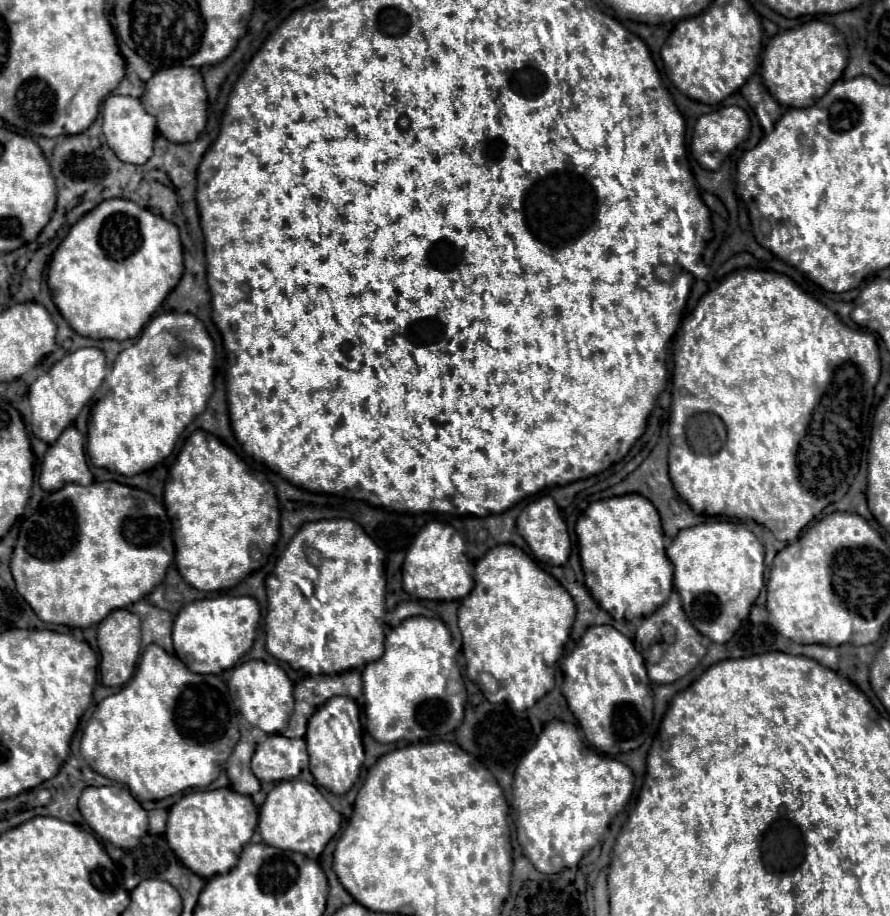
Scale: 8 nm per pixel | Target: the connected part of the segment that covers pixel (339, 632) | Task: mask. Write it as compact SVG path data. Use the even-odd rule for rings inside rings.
M347 518L307 522L293 536L289 546L265 581L267 652L309 676L363 670L365 664L383 656L385 641L385 552L365 534L361 524Z

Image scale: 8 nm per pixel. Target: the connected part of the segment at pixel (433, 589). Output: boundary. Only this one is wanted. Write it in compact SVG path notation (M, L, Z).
M429 522L415 536L403 562L403 590L419 600L461 600L474 587L473 565L466 556L466 546L460 534L449 524Z

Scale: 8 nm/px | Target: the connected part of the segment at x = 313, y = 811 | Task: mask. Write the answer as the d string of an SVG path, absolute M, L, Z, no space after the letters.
M285 780L279 782L265 798L265 804L259 812L259 834L265 844L279 850L301 852L307 858L317 858L327 842L339 832L341 814L331 808L325 796L309 782L303 780Z

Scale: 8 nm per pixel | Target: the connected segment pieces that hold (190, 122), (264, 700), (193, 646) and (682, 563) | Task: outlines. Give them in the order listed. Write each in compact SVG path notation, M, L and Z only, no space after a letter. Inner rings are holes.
M173 66L153 74L141 96L145 110L155 116L159 132L171 142L195 142L207 124L207 92L197 68Z
M247 660L235 666L229 678L229 694L233 698L235 708L243 714L243 718L251 726L261 728L267 734L285 732L295 702L293 702L293 682L279 666L267 664L263 660Z
M221 594L215 598L195 600L183 606L175 616L175 654L195 674L221 674L225 670L231 670L251 650L259 616L259 604L251 596Z
M709 520L683 528L667 556L675 566L675 590L691 624L717 644L731 640L764 586L764 550L757 536L739 522Z

